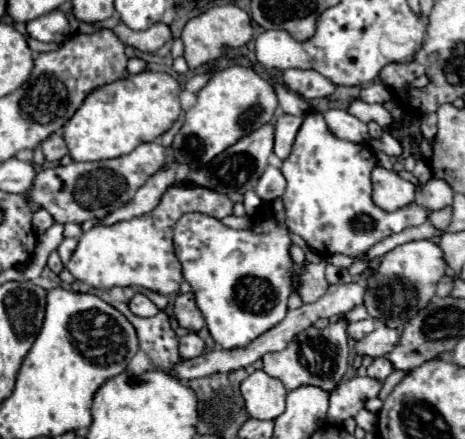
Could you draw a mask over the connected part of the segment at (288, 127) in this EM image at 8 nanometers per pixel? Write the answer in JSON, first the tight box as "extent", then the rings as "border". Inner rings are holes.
{"extent":[274,114,302,160],"border":[[[284,114],[284,116],[276,118],[276,122],[274,122],[274,154],[280,160],[284,160],[290,154],[296,132],[300,130],[300,124],[302,124],[300,116]]]}

